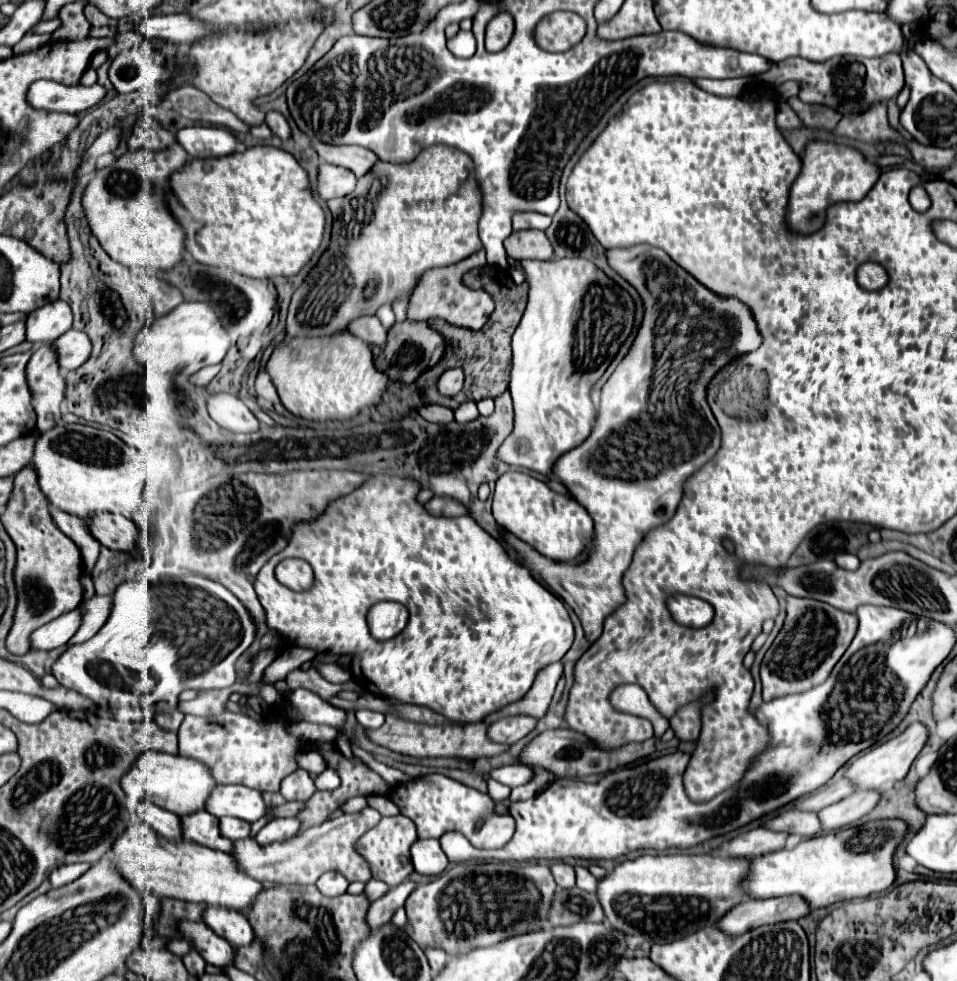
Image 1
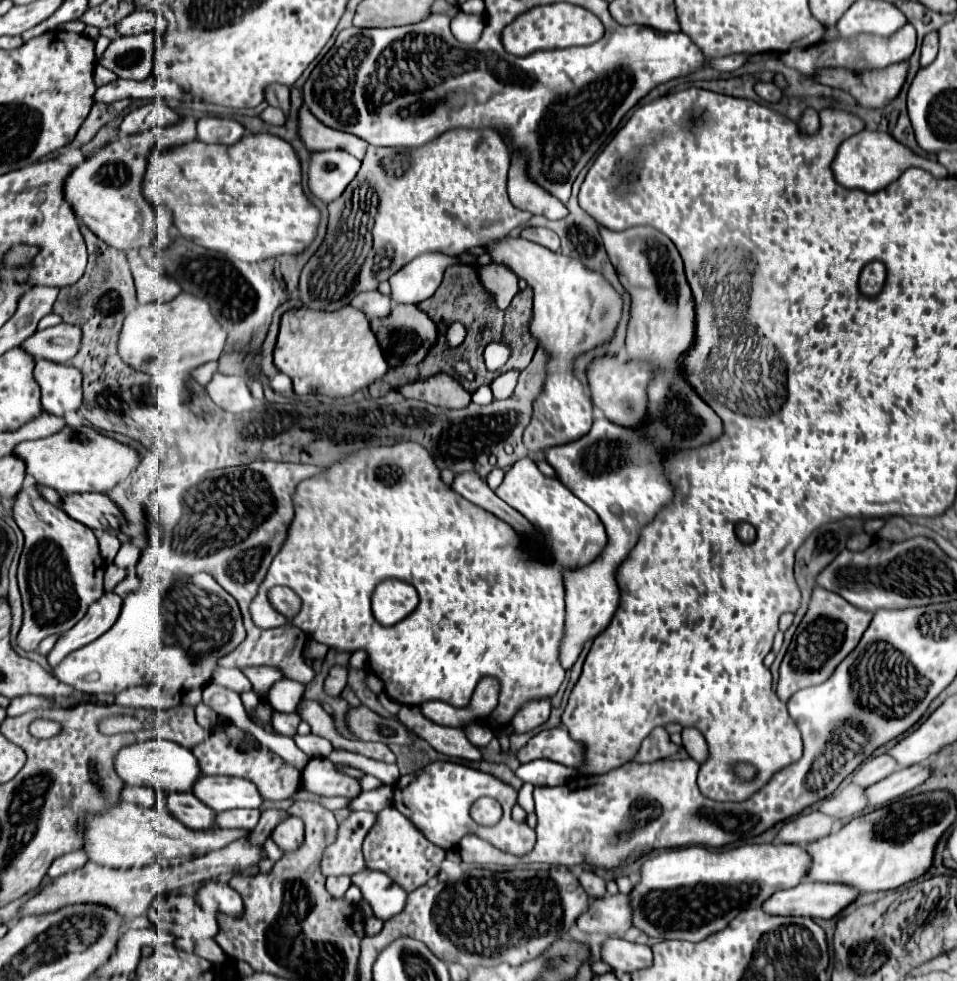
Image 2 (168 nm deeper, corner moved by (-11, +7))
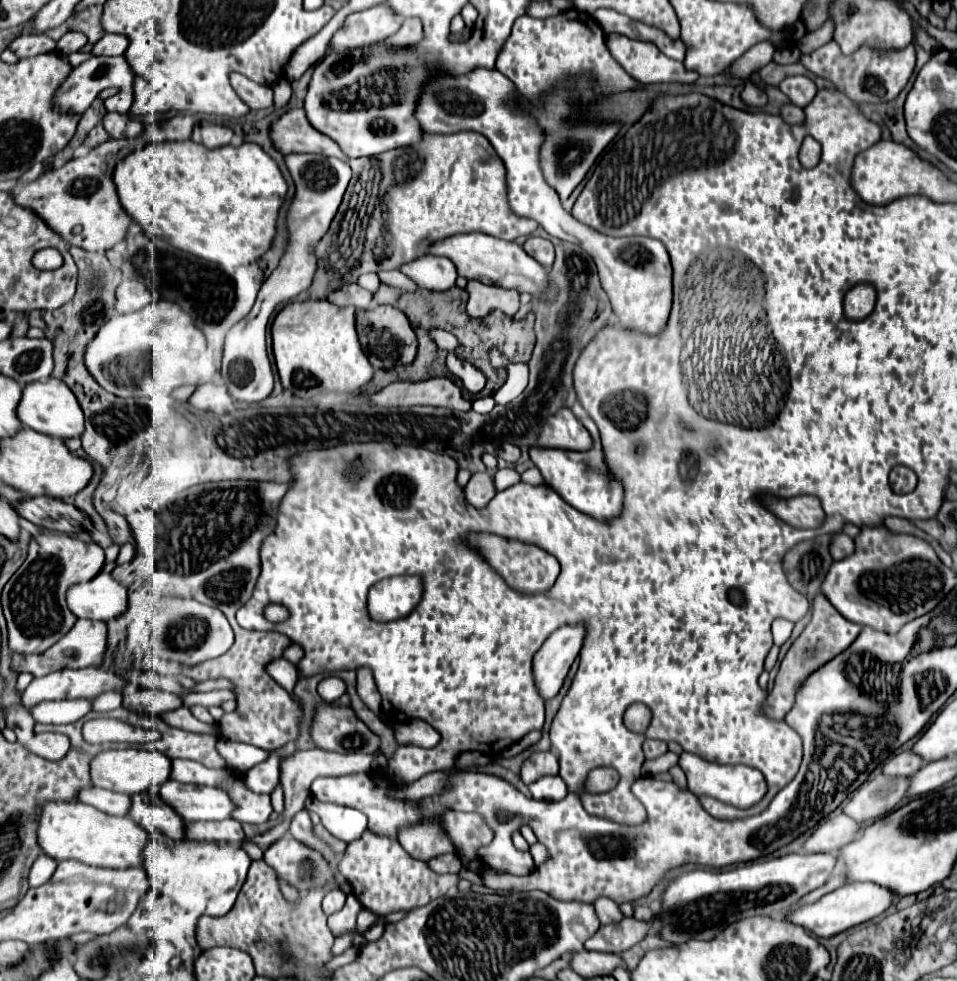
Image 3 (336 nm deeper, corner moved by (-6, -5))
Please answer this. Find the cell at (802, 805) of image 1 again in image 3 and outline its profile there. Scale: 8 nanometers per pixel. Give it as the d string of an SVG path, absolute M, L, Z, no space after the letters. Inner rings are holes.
M902 751L882 763L882 773L888 777L908 777L908 775L914 775L914 771L918 771L922 765L924 763L918 755L910 751Z

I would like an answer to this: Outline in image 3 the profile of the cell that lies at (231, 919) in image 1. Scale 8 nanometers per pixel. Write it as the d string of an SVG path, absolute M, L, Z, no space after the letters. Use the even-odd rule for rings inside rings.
M186 839L174 843L174 847L166 847L154 841L144 847L144 867L148 877L164 879L170 897L182 909L210 917L222 917L232 909L250 863L252 859L248 853L242 847L234 847L230 843L222 843L222 847L218 847L218 843L194 843Z

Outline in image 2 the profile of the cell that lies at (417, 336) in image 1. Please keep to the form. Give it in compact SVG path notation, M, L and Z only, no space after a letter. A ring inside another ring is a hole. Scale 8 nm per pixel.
M403 303L395 305L391 309L391 315L387 315L387 319L375 321L373 331L377 335L377 341L379 341L383 355L391 367L395 367L399 363L407 363L407 365L421 363L437 339L435 323L417 305L403 305Z

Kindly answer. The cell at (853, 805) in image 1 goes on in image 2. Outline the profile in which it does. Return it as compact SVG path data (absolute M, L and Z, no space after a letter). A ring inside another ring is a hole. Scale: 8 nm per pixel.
M911 765L907 769L899 769L893 775L885 777L883 781L875 783L869 787L867 797L869 797L869 809L881 807L897 797L903 797L911 789L919 787L931 777L931 767L929 765Z

